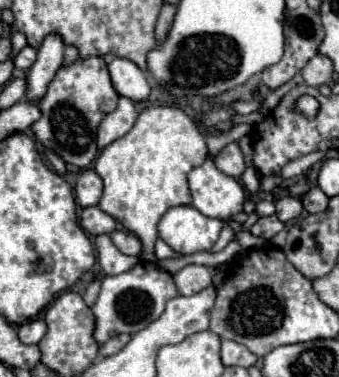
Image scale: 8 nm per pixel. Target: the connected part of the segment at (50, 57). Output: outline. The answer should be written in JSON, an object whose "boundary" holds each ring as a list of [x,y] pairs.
{"boundary":[[[50,34],[38,50],[38,60],[34,62],[34,66],[26,74],[26,98],[28,98],[28,102],[38,104],[44,98],[50,80],[54,78],[54,74],[62,66],[62,56],[64,56],[62,38],[56,34]]]}

